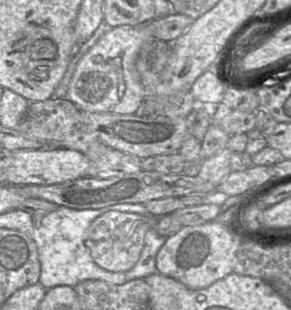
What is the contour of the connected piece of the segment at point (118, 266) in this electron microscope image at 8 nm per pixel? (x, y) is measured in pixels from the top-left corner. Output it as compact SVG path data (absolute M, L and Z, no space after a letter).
M109 211L96 218L88 228L85 241L94 262L111 272L130 270L140 257L146 232L156 225L156 218L160 217L120 211Z

